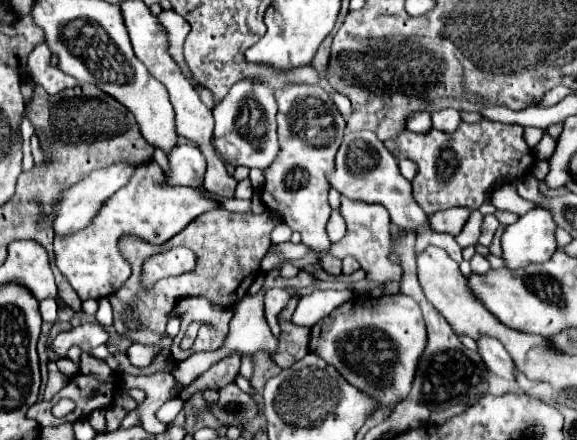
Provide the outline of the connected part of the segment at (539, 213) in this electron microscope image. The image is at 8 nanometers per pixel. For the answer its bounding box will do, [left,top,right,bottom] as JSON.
[501,206,557,270]

